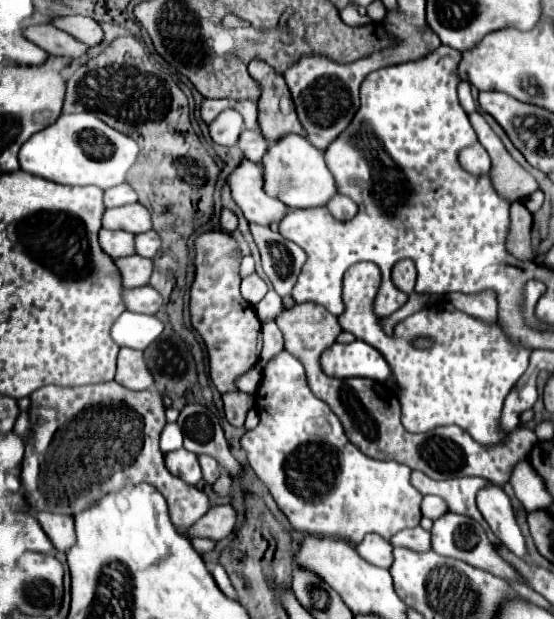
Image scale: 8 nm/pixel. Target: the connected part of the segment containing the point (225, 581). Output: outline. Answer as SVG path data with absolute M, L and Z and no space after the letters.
M216 565L216 569L212 571L212 577L214 577L214 581L216 581L218 589L220 589L226 597L236 599L236 591L234 591L234 587L232 587L232 583L230 583L230 579L228 579L226 571L224 571L220 565Z

